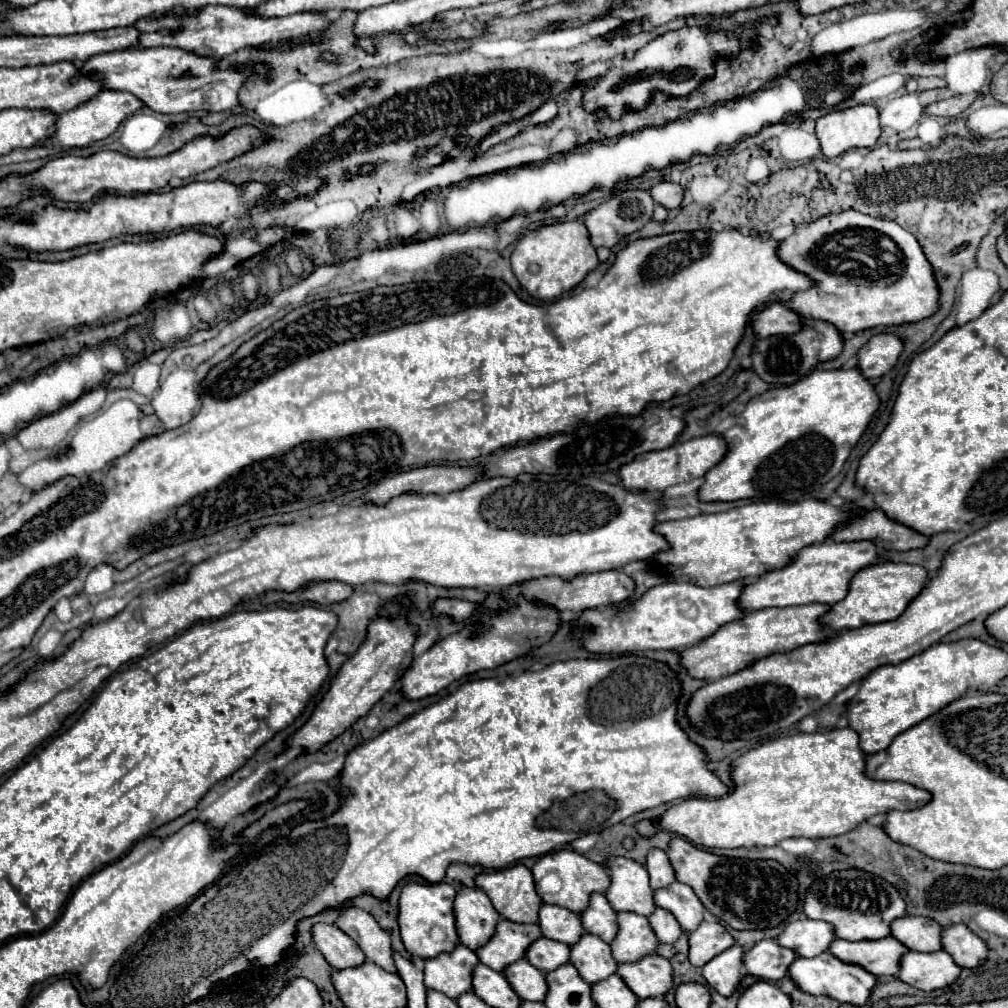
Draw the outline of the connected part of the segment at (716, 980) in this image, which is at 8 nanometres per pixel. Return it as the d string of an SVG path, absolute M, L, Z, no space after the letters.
M735 944L703 966L703 976L721 996L731 996L743 978L745 950Z

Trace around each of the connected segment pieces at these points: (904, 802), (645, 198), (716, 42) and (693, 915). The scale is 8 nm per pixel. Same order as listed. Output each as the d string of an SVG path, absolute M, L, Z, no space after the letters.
M843 728L843 730L823 730L823 732L813 732L813 734L793 734L793 736L781 736L781 738L775 738L775 740L767 740L763 744L759 744L757 748L751 748L749 752L741 754L737 760L731 762L731 782L733 782L733 790L721 798L689 798L689 800L683 800L675 806L671 806L669 810L665 810L661 814L661 818L655 822L655 820L641 820L637 822L637 832L645 838L651 838L655 836L657 832L669 832L669 834L675 834L675 836L681 836L681 838L687 838L689 842L697 844L697 846L705 846L705 848L739 848L739 846L753 846L753 844L759 844L759 846L775 846L779 844L781 840L785 838L829 838L829 836L839 836L839 834L845 834L847 830L853 830L855 826L859 826L861 822L865 822L869 816L875 816L875 814L885 814L889 810L913 810L913 808L919 808L923 806L927 800L929 800L929 794L925 790L919 790L911 784L905 784L905 782L877 782L877 780L871 780L863 774L863 768L865 768L865 754L859 750L859 736L855 730L851 728Z
M625 190L613 198L609 198L607 202L599 204L585 218L585 226L589 230L591 244L595 248L599 248L599 246L613 248L619 240L641 230L653 218L653 206L655 206L655 202L647 190Z
M683 26L681 30L667 32L651 40L633 58L623 62L623 68L609 68L607 74L595 86L583 86L585 110L605 108L611 118L619 118L629 104L633 110L641 110L651 100L651 90L661 90L671 96L687 96L705 78L713 74L713 58L731 56L739 52L739 40L723 32L705 32L705 28Z
M673 882L671 886L657 890L655 904L673 912L681 928L687 932L693 932L705 920L705 912L707 912L707 908L697 898L693 888L681 882Z

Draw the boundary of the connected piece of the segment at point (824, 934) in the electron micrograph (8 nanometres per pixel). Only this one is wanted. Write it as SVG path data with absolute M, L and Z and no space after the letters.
M795 920L789 922L777 942L785 948L795 950L803 958L813 958L829 950L835 940L835 928L821 920Z

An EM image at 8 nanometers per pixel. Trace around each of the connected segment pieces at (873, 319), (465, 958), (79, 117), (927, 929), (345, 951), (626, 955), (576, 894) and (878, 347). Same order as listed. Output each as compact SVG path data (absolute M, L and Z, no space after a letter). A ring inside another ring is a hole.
M855 210L819 216L779 242L777 256L813 280L809 290L791 296L789 310L803 318L831 322L839 332L919 322L937 310L939 292L931 264L915 236L893 220L871 218Z
M459 944L451 954L441 954L437 958L425 960L425 986L429 990L443 992L445 996L457 1000L461 994L473 990L473 970L477 964L479 964L477 954L473 950L469 950L467 946Z
M101 90L97 98L85 102L83 106L77 106L75 110L69 110L67 114L61 114L57 120L57 132L53 138L43 140L41 144L45 146L53 146L53 148L81 148L87 146L91 142L103 140L107 136L111 136L119 124L135 114L139 108L143 108L143 102L139 102L139 98L135 98L135 94L127 94L127 92L119 92L119 90Z
M903 916L891 924L893 938L903 942L909 950L917 952L939 952L943 950L941 932L943 926L923 916Z
M315 924L313 940L333 970L357 968L367 962L365 954L357 946L357 942L353 938L349 938L345 932L341 932L337 926Z
M619 912L619 932L611 942L613 956L619 964L639 962L645 956L655 954L659 940L645 916Z
M559 850L553 854L541 856L531 868L531 872L533 872L536 892L543 898L543 902L563 906L577 914L587 910L589 898L593 892L607 892L611 884L611 878L601 864L595 864L573 850Z
M877 334L863 348L859 348L857 368L867 380L881 378L895 366L901 350L903 350L903 342L899 342L897 336Z

